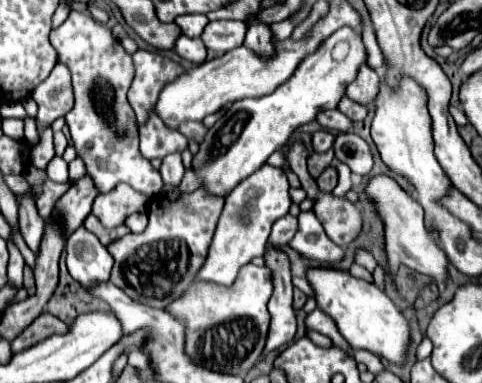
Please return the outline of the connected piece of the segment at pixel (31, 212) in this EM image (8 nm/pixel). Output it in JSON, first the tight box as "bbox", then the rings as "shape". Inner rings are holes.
{"bbox":[18,197,46,255],"shape":[[[18,197],[18,201],[20,201],[20,233],[22,233],[24,241],[26,241],[26,245],[36,255],[40,251],[40,241],[44,237],[46,221],[38,215],[34,199]]]}

